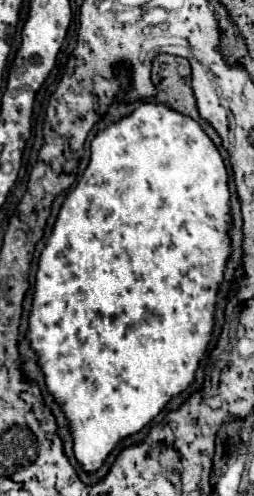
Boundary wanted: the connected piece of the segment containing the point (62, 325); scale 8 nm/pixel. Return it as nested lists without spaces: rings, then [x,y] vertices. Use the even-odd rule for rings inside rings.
[[[139,103],[135,111],[121,117],[117,123],[101,129],[91,141],[91,157],[85,167],[79,183],[67,193],[59,215],[55,219],[53,231],[47,237],[45,249],[41,251],[35,275],[35,293],[31,305],[31,317],[27,325],[27,341],[31,349],[39,355],[39,369],[45,377],[45,385],[49,395],[55,399],[59,409],[63,411],[71,437],[73,437],[73,453],[77,463],[85,473],[95,473],[109,453],[123,441],[139,433],[145,425],[149,425],[165,405],[183,393],[195,379],[197,367],[205,357],[207,345],[211,341],[213,325],[215,325],[215,307],[219,285],[223,283],[227,259],[231,257],[231,191],[229,191],[229,173],[219,149],[213,145],[203,127],[191,119],[189,115],[169,107],[167,103]]]

